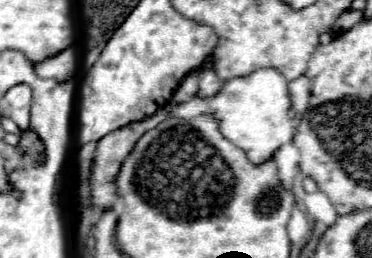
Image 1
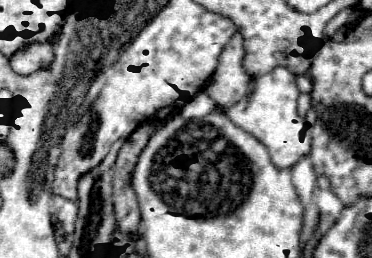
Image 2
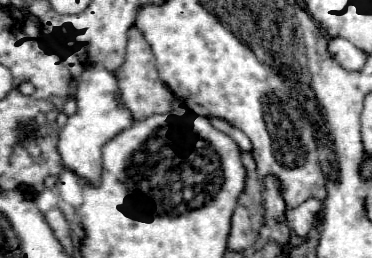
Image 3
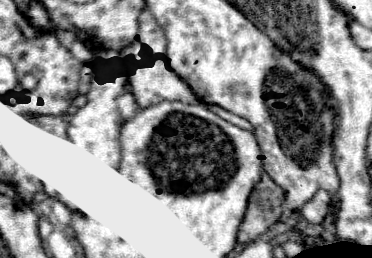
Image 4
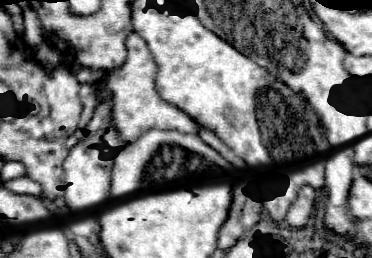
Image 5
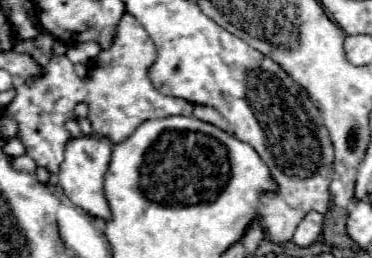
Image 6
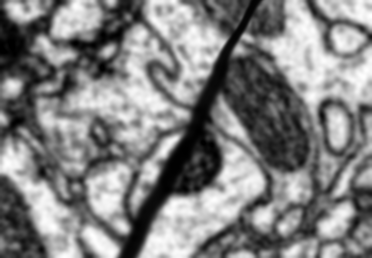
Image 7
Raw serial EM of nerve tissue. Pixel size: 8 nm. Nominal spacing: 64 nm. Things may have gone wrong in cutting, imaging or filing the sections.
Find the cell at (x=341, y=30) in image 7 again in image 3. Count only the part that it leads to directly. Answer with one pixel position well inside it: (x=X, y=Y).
(x=351, y=59)

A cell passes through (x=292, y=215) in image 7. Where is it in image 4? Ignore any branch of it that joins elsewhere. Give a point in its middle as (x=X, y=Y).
(x=315, y=210)

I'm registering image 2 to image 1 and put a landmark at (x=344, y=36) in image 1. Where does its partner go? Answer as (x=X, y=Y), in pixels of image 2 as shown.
(x=354, y=35)

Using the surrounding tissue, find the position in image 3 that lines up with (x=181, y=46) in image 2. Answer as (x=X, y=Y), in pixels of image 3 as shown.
(x=190, y=46)

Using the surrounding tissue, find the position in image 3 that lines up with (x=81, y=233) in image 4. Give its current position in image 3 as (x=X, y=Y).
(x=95, y=216)

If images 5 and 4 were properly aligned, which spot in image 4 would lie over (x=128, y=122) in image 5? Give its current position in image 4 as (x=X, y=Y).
(x=138, y=94)

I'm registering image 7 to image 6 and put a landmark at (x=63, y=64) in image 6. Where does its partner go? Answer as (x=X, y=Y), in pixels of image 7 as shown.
(x=76, y=70)

